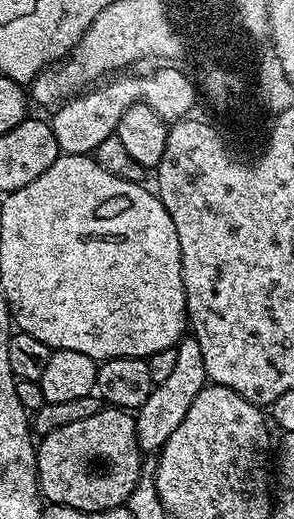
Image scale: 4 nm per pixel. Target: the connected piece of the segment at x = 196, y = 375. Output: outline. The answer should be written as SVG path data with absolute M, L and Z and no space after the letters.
M192 335L185 336L179 340L175 346L177 353L175 368L167 380L155 384L148 400L135 412L135 423L137 425L138 447L144 453L156 453L161 450L173 430L184 421L185 414L188 413L189 406L200 393L200 389L207 386L207 370L204 369L203 354L200 350L199 342Z

